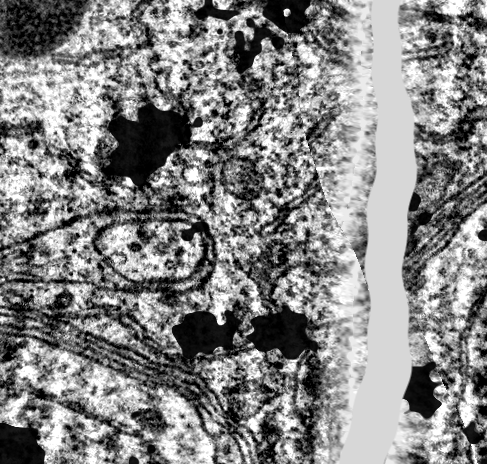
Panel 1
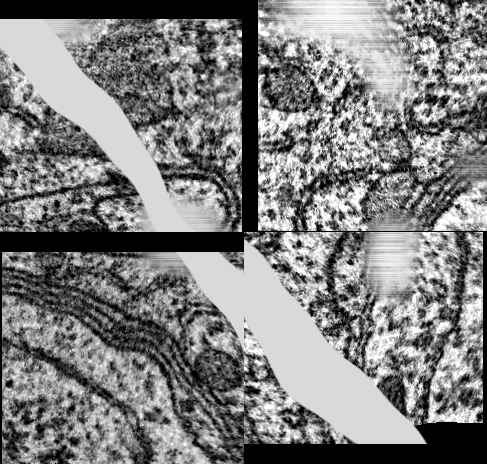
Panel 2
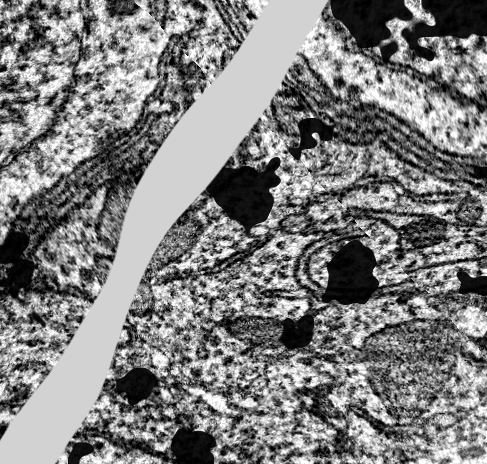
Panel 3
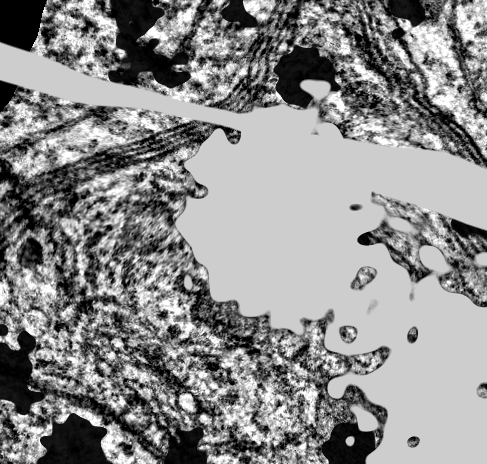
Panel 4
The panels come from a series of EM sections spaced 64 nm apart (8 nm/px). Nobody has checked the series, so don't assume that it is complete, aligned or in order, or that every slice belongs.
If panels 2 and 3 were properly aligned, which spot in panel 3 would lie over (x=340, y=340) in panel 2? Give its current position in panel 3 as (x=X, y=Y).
(x=176, y=23)

